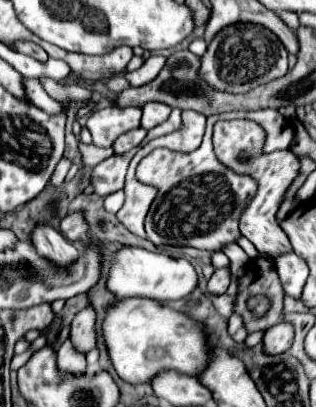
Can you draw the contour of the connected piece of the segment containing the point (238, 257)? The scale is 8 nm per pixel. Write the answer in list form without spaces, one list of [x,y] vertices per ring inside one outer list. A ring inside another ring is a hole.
[[[237,243],[225,245],[223,251],[225,251],[225,255],[227,255],[229,261],[231,261],[231,273],[233,273],[233,277],[239,279],[239,277],[245,273],[245,269],[247,269],[247,265],[249,265],[251,259],[247,257],[247,253],[245,253]]]

